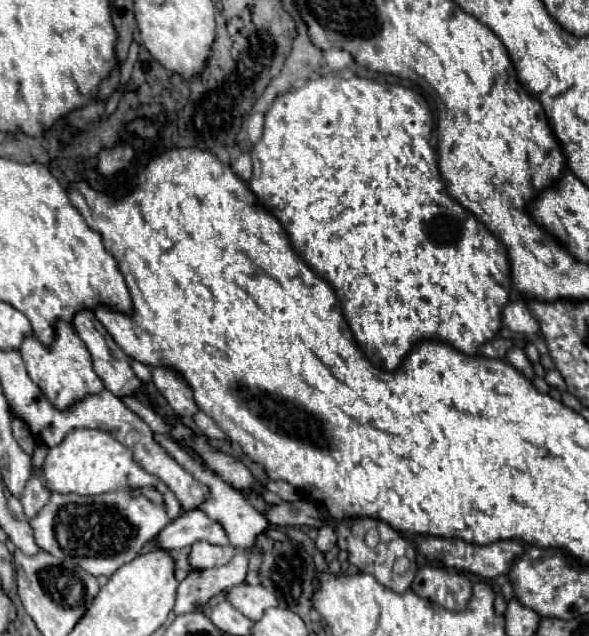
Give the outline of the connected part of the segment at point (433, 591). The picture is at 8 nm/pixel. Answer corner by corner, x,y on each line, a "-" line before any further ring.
422,566
418,572
416,572
416,578
410,586
410,590
414,594
418,594
420,598
426,598
446,610
464,610
470,596
472,596
472,582
462,574
462,572
452,572
448,568
442,568
442,566

